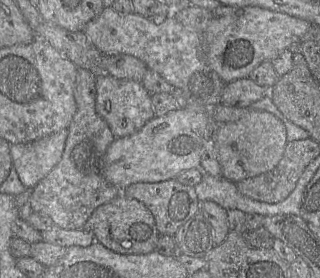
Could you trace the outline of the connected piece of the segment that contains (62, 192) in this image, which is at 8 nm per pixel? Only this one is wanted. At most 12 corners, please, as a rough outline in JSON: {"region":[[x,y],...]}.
{"region":[[78,68],[62,158],[31,189],[31,212],[65,230],[122,194],[104,175],[116,137]]}

